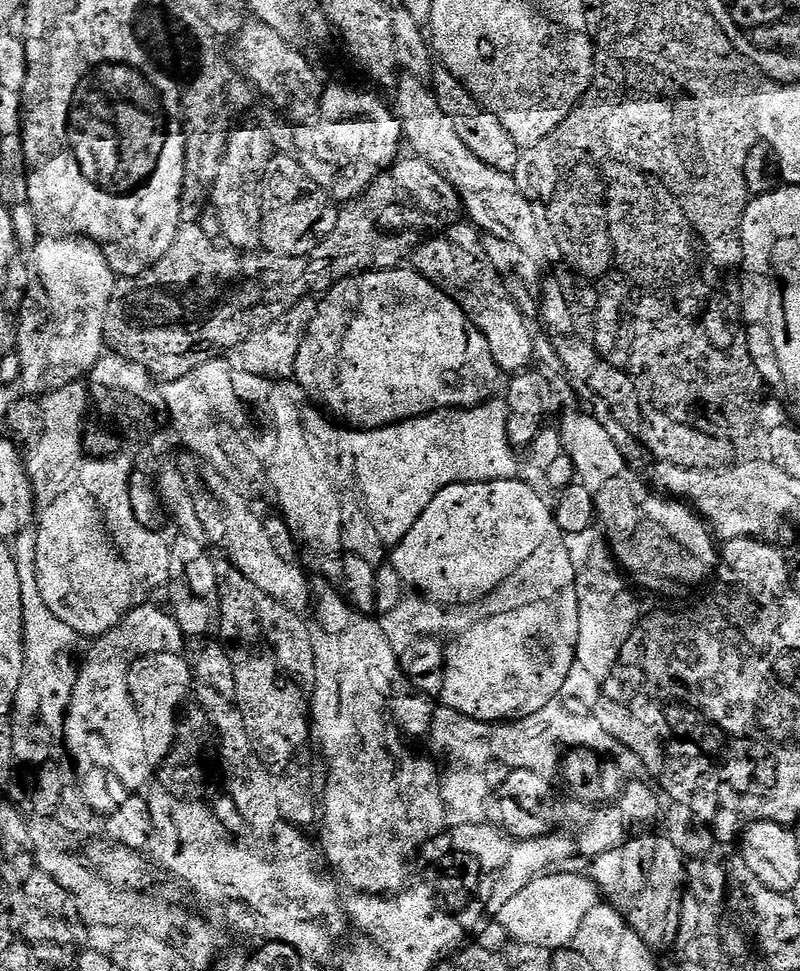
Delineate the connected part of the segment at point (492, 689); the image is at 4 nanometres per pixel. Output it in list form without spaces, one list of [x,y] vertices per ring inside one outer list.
[[[500,482],[495,486],[484,486],[479,490],[469,491],[472,492],[469,496],[464,496],[445,508],[437,507],[425,512],[424,517],[410,530],[410,534],[401,544],[397,544],[391,553],[392,568],[396,571],[397,582],[400,583],[400,597],[393,602],[392,609],[384,616],[384,637],[390,642],[402,671],[423,695],[431,698],[437,705],[472,720],[512,722],[517,718],[535,717],[532,716],[535,712],[542,711],[556,695],[559,697],[563,693],[564,683],[568,676],[572,675],[572,667],[576,662],[576,647],[580,644],[577,561],[572,561],[572,552],[568,549],[569,541],[558,526],[553,505],[548,505],[530,485],[520,483]]]

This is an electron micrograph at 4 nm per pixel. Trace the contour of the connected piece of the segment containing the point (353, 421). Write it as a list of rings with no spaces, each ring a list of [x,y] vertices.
[[[372,288],[361,296],[352,296],[349,300],[332,300],[316,316],[308,337],[300,344],[300,352],[295,353],[296,366],[295,379],[300,379],[300,384],[312,396],[317,396],[330,411],[345,420],[345,425],[356,430],[379,430],[389,426],[399,425],[401,422],[410,421],[417,416],[436,414],[441,410],[471,409],[487,405],[487,400],[496,396],[500,388],[502,373],[500,367],[494,362],[494,354],[486,342],[486,338],[476,327],[472,325],[468,316],[459,306],[449,302],[448,295],[439,290],[431,293],[432,300],[428,296],[420,296],[416,288]]]

